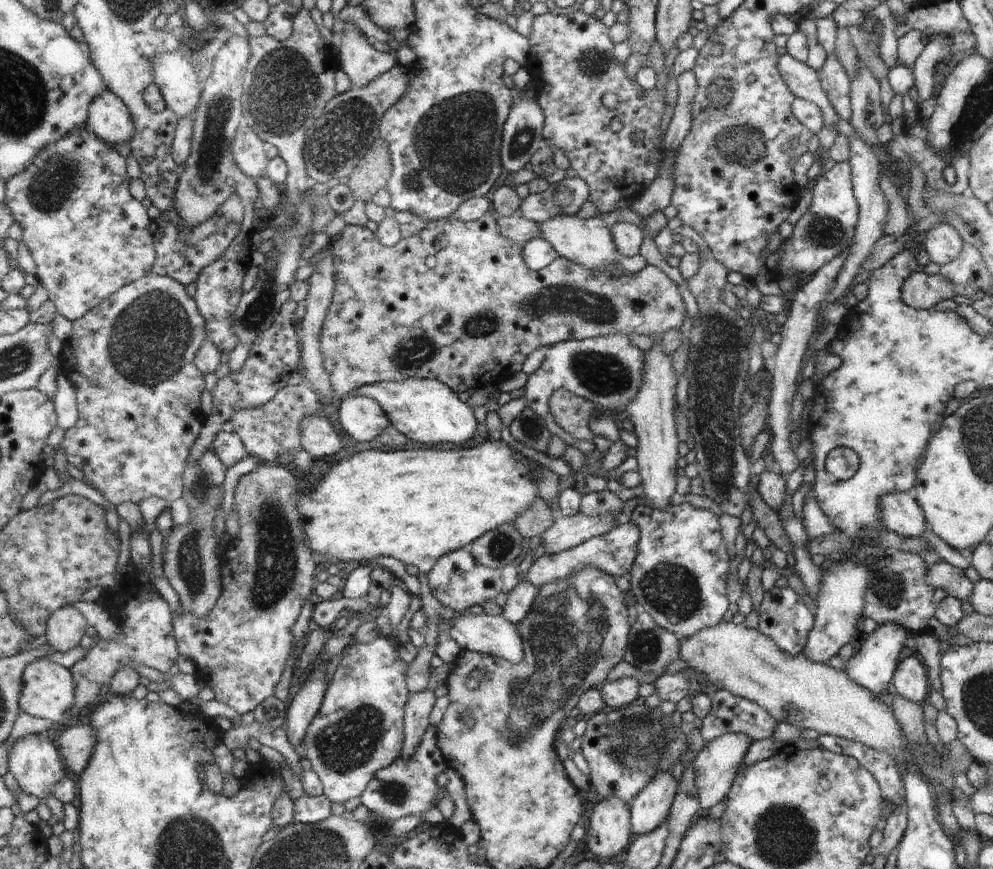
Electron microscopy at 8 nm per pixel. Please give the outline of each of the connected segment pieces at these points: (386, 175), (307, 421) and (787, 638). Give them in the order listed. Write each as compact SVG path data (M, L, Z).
M379 136L348 185L357 200L369 203L372 196L390 184L393 171L390 145Z
M323 412L303 418L300 428L302 446L313 458L333 456L343 446L341 438L337 436L331 422L323 416Z
M774 586L763 594L763 600L759 604L757 630L760 634L767 636L767 639L770 639L784 656L795 656L804 648L807 634L813 627L812 614L811 608L805 607L799 594L795 594L791 588Z

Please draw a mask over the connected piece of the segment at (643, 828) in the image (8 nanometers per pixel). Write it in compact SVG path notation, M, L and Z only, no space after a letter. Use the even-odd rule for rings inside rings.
M671 771L661 772L631 802L632 828L637 836L657 831L668 820L678 796L678 786Z

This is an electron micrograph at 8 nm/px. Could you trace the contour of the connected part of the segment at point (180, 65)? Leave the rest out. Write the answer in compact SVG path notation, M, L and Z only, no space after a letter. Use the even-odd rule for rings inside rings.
M163 54L155 62L156 86L161 90L166 106L180 120L195 120L204 94L197 72L184 58L184 54Z

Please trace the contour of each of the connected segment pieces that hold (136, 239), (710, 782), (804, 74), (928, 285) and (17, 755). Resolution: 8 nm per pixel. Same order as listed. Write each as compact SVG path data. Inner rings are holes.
M81 128L71 132L68 136L61 138L59 141L49 143L43 148L38 156L33 160L30 168L27 168L22 174L12 177L6 182L6 206L10 209L15 222L17 222L23 233L22 242L31 252L37 266L36 277L42 286L47 290L48 297L55 304L58 315L65 316L73 322L83 319L93 308L103 303L103 300L109 296L115 295L125 286L143 279L145 276L152 274L154 265L158 260L158 254L154 246L154 237L152 236L153 221L147 214L147 209L139 200L135 200L129 192L131 176L127 172L127 160L115 150L113 145L109 145L101 137L90 132L88 128Z
M728 733L711 742L707 742L705 746L695 756L695 789L697 790L697 801L700 814L706 814L712 806L721 802L729 794L730 788L735 780L738 768L744 758L751 740L744 735Z
M787 54L778 56L776 68L791 95L814 103L820 108L822 125L836 129L838 117L821 89L817 72Z
M914 271L903 280L901 286L901 300L913 309L931 309L934 304L946 299L969 298L975 291L962 287L951 287L943 278L937 275L927 276Z
M45 733L27 734L17 740L9 751L8 766L20 790L39 800L46 799L54 792L55 786L61 780L71 775L62 754L57 751Z

